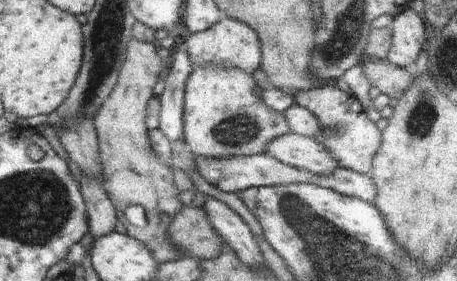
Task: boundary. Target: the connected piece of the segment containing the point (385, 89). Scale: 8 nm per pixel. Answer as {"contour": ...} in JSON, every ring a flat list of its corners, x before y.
{"contour":[[388,61,362,62,362,69,372,86,379,88,381,94,398,100,409,88,413,79,406,69]]}

